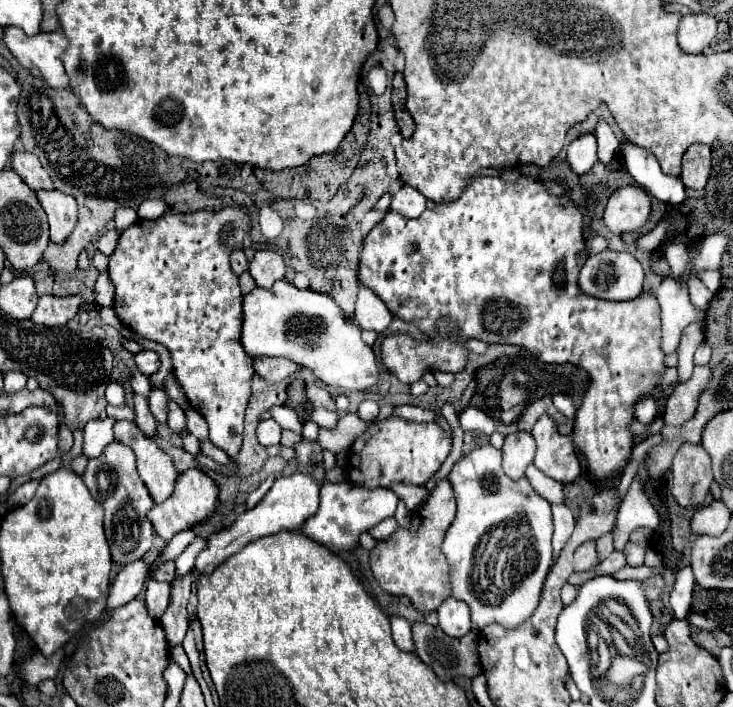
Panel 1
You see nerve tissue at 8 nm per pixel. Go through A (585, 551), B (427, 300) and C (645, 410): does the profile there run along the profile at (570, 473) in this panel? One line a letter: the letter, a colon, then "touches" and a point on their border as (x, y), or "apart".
A: apart
B: touches (572, 443)
C: apart

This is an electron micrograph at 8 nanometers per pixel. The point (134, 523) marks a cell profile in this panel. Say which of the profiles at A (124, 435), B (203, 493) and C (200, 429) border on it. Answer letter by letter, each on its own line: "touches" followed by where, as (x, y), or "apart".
A: touches (136, 468)
B: touches (150, 521)
C: apart

